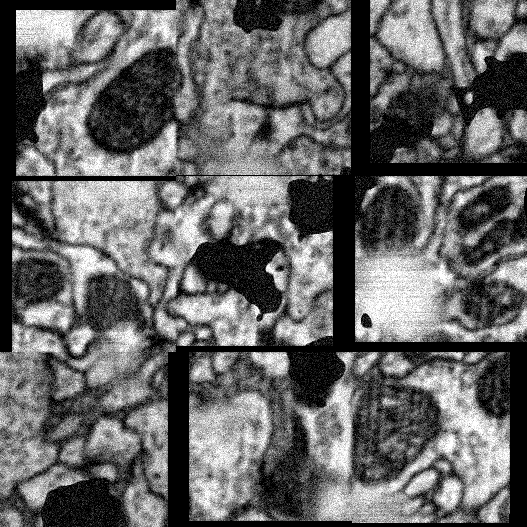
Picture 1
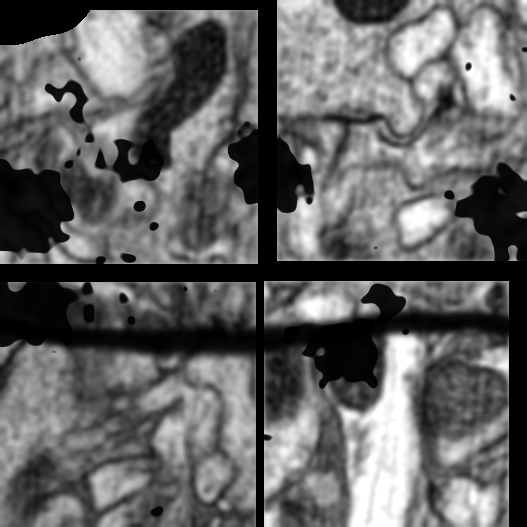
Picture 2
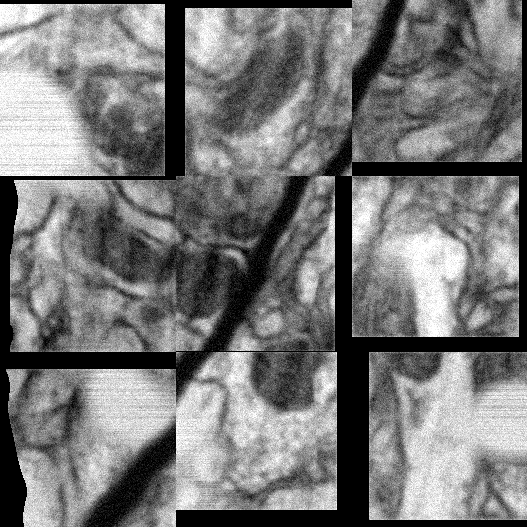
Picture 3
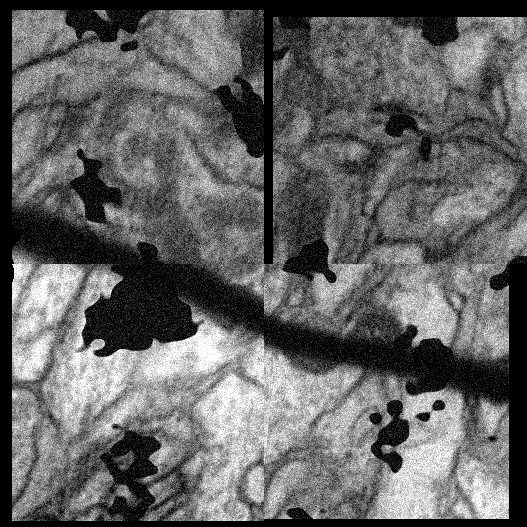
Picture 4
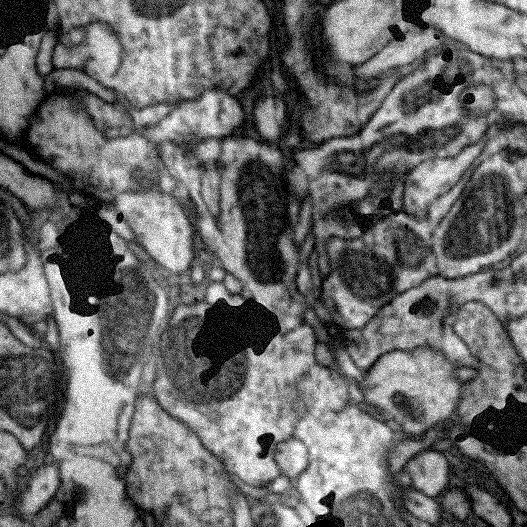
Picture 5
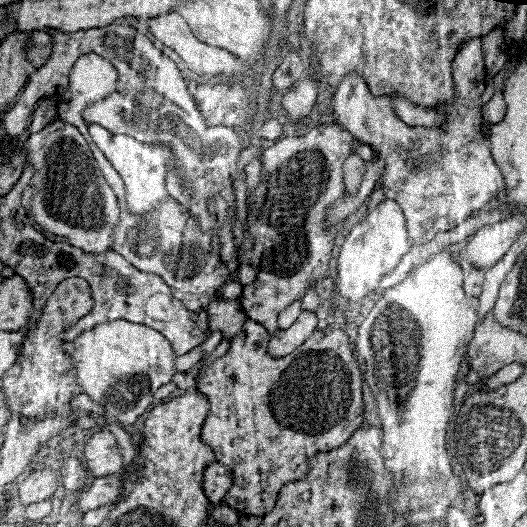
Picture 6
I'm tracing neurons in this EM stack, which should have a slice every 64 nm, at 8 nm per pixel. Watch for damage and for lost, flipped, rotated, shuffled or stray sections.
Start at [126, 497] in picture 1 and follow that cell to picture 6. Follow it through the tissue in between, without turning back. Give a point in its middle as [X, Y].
[218, 480]

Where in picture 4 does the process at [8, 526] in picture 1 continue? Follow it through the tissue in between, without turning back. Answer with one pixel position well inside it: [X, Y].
[93, 493]

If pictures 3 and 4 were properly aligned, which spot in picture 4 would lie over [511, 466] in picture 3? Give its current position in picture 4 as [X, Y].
[481, 466]

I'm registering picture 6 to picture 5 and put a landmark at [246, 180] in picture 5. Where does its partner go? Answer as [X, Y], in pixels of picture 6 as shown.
[314, 174]

